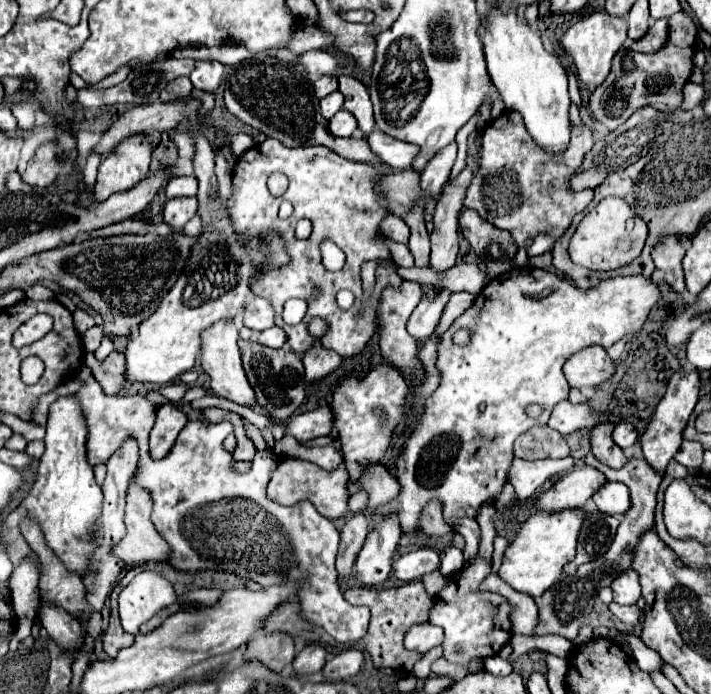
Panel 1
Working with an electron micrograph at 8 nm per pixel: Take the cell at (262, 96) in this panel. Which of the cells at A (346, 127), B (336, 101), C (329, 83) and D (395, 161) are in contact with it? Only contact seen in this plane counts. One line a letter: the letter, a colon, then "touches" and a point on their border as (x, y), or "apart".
A: touches (334, 134)
B: touches (320, 111)
C: touches (314, 91)
D: touches (373, 151)

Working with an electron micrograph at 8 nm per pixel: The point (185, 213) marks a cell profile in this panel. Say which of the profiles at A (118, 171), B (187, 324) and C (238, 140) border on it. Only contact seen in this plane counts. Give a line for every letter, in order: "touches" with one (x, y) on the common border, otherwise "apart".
A: apart
B: touches (197, 202)
C: apart

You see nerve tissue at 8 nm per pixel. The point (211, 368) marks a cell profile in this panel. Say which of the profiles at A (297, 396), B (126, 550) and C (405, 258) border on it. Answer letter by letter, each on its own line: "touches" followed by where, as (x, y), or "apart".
A: touches (246, 372)
B: apart
C: apart

